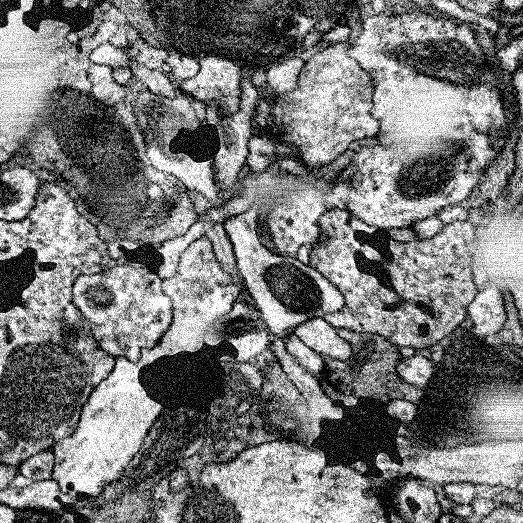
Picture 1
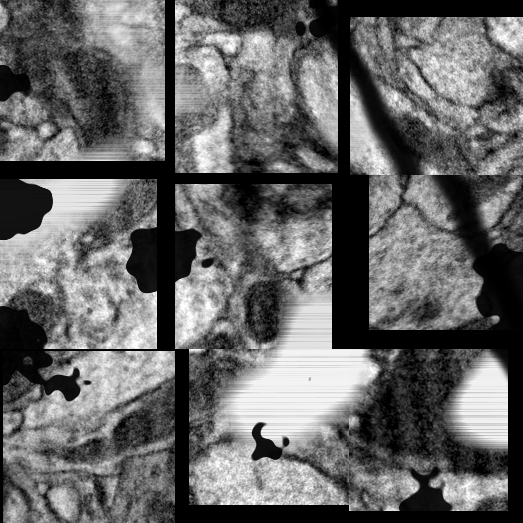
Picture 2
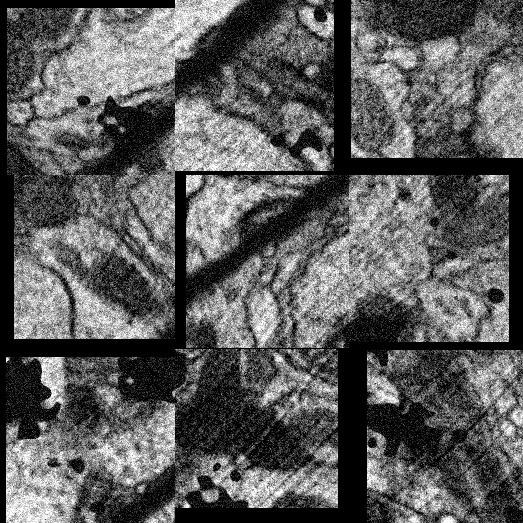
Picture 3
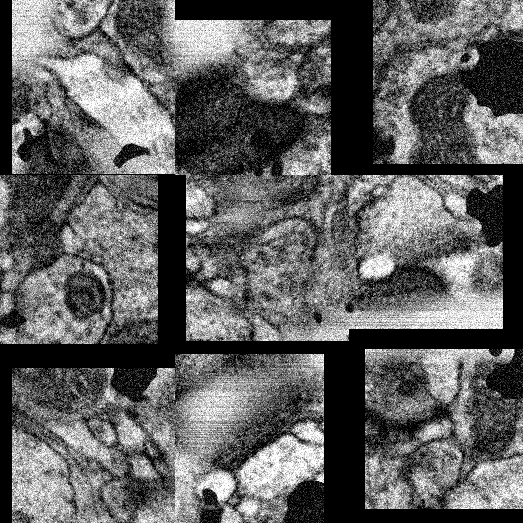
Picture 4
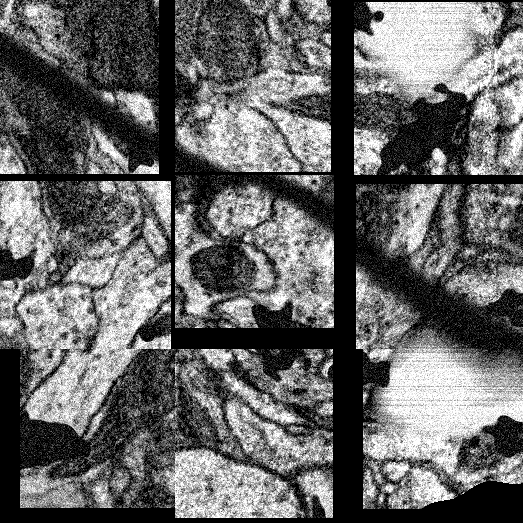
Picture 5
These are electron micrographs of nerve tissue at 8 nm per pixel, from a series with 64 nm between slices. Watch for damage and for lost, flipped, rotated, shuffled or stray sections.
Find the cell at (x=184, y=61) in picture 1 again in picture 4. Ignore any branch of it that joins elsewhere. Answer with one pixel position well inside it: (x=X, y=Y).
(x=307, y=432)

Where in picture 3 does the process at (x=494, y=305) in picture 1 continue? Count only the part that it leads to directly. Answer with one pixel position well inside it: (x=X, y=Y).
(x=264, y=313)

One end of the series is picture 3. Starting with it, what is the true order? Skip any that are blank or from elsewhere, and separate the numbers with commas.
3, 2, 5, 1, 4

